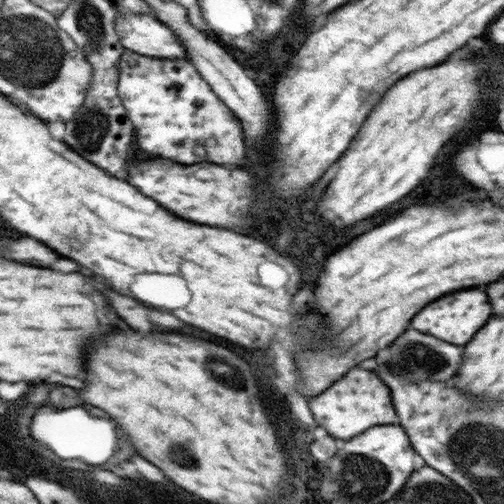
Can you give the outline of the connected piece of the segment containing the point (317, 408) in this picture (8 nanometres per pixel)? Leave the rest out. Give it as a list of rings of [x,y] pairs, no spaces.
[[[362,368],[350,370],[348,374],[344,374],[344,378],[336,380],[324,392],[320,392],[318,396],[312,396],[310,398],[310,410],[314,414],[314,420],[322,428],[326,428],[326,432],[330,436],[342,438],[342,440],[350,440],[350,438],[362,434],[364,430],[372,428],[372,426],[398,424],[400,422],[396,416],[396,410],[392,406],[388,386],[384,382],[380,382],[376,374],[362,370]]]

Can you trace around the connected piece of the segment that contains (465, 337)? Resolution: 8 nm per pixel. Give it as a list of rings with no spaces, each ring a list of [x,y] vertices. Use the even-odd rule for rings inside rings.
[[[464,290],[464,292],[456,292],[456,294],[448,294],[432,304],[428,304],[424,310],[420,310],[420,314],[416,314],[416,318],[412,318],[412,326],[424,334],[432,334],[444,342],[452,342],[452,344],[468,344],[472,340],[472,336],[484,326],[484,322],[492,316],[492,308],[490,302],[486,298],[486,294],[482,290]]]

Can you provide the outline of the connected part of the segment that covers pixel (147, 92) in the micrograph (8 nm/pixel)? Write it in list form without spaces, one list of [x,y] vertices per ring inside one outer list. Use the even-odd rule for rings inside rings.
[[[131,50],[124,54],[124,62],[119,64],[118,94],[128,102],[128,110],[140,126],[140,148],[184,166],[199,162],[242,166],[246,146],[241,122],[202,79],[196,66],[186,60],[152,58]],[[196,145],[204,147],[204,157],[194,153]]]

